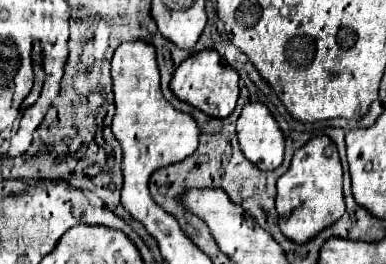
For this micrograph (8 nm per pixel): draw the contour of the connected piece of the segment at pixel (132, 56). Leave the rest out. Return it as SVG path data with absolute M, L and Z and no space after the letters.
M145 40L123 42L111 60L111 80L115 94L115 118L113 134L123 148L123 190L121 204L139 222L139 178L149 178L155 170L185 160L197 150L199 126L185 114L175 110L161 94L159 88L159 68L155 58L155 48Z

